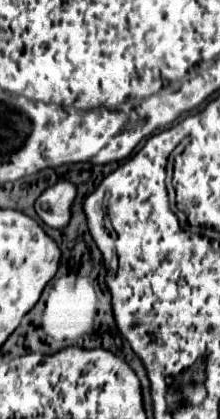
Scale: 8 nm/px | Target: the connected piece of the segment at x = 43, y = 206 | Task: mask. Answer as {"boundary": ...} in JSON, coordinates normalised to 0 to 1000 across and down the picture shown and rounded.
{"boundary":[[[305,430],[259,434],[177,468],[177,477],[159,482],[159,501],[214,539],[295,544],[323,525],[323,492],[341,482],[341,468],[350,468],[341,439],[314,439]]]}

